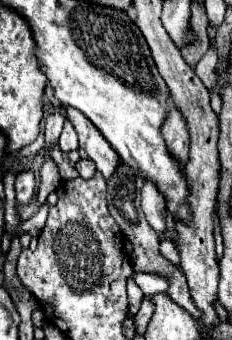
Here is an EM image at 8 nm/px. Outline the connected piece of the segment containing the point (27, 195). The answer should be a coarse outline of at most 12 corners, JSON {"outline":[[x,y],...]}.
{"outline":[[30,170],[16,176],[16,202],[28,204],[36,178]]}

